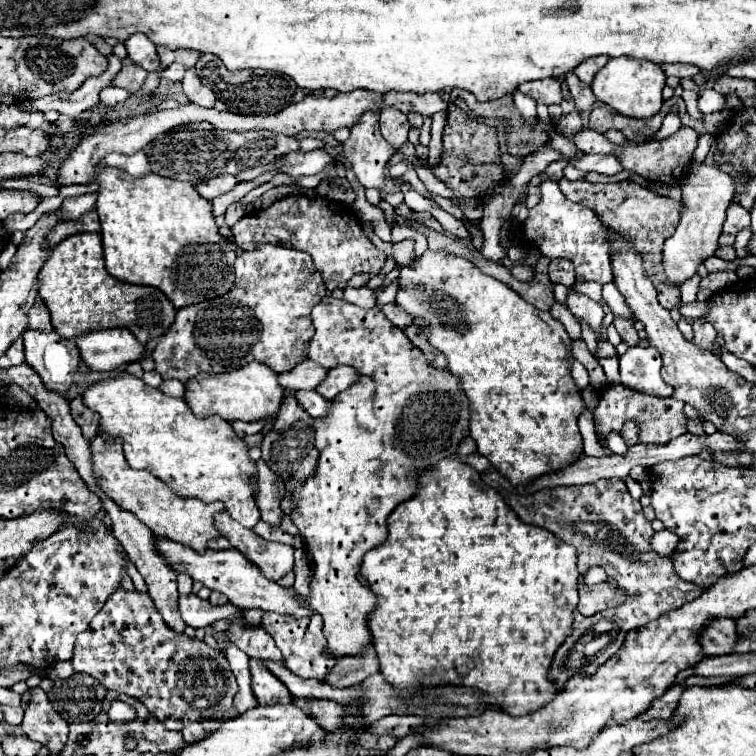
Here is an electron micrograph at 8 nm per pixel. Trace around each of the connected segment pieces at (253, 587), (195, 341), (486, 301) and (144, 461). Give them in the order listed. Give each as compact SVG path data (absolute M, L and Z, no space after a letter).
M156 538L158 542L158 550L164 554L166 562L176 570L176 572L186 572L190 574L194 580L202 582L206 588L222 592L224 596L228 596L228 600L236 606L236 608L260 608L266 612L278 612L278 614L288 614L294 618L302 618L302 616L312 616L314 610L310 606L304 606L300 596L296 596L294 588L286 588L280 586L274 580L266 580L266 576L262 576L262 570L256 564L250 564L250 560L246 560L246 556L242 556L238 550L208 550L204 554L198 554L190 548L184 548L182 544L174 544L170 540L162 540Z
M262 244L252 252L244 252L234 262L234 288L224 296L214 300L204 300L198 304L190 304L188 308L180 308L170 330L160 338L158 346L152 352L156 362L156 372L168 380L176 378L180 382L188 382L200 372L206 374L226 374L236 370L252 360L268 364L274 372L290 372L298 362L306 360L308 342L314 334L314 326L310 320L310 310L326 296L326 286L322 282L322 274L314 268L312 258L306 252Z
M430 248L400 268L396 306L404 308L412 318L424 318L430 324L428 344L446 356L448 372L460 378L468 398L470 438L476 442L478 454L488 458L504 478L514 486L526 484L536 476L556 472L574 462L582 452L576 420L584 410L584 402L570 376L572 340L558 320L528 304L510 286L484 274L470 260Z
M128 372L88 384L82 400L92 412L100 414L98 430L106 438L122 438L124 454L132 468L154 472L154 476L164 480L180 496L198 496L206 504L220 500L226 512L242 526L256 526L260 512L250 486L256 468L248 458L248 446L234 434L226 420L218 416L198 418L182 398L170 398Z

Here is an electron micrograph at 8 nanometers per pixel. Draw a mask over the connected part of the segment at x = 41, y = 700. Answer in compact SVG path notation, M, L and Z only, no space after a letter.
M36 686L30 688L30 694L34 694L28 700L28 706L24 708L24 720L22 730L30 740L36 740L50 748L52 754L58 754L66 740L68 740L68 722L58 716L58 712L50 706L46 692Z

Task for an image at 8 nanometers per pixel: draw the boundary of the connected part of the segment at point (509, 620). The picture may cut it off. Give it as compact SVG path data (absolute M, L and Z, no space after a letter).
M442 458L436 466L430 466L418 472L416 476L418 492L406 502L396 506L396 510L390 514L390 534L386 542L370 550L364 556L364 562L360 568L360 574L368 580L370 590L376 594L376 600L378 600L374 612L370 612L368 616L368 628L372 632L372 642L380 658L380 672L396 688L400 696L410 696L412 692L424 686L436 686L436 684L472 686L486 692L484 702L502 706L512 716L522 716L522 714L534 712L536 708L542 708L556 694L556 688L552 682L548 682L546 672L550 668L554 652L560 648L560 644L572 630L572 612L578 604L576 584L580 578L576 570L576 548L558 540L552 532L546 532L538 526L530 526L522 522L516 516L516 512L510 506L506 506L502 496L478 478L482 476L472 466L456 458Z

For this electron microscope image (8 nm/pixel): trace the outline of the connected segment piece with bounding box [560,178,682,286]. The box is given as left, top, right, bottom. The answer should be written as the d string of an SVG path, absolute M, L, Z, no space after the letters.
M566 178L560 180L560 188L572 202L584 204L586 208L594 210L604 226L626 234L634 240L636 250L644 258L644 268L648 278L656 286L660 283L668 284L662 265L662 250L664 240L670 238L680 222L682 202L674 202L672 198L658 196L656 192L640 186L640 184L590 184L586 180L570 182Z

